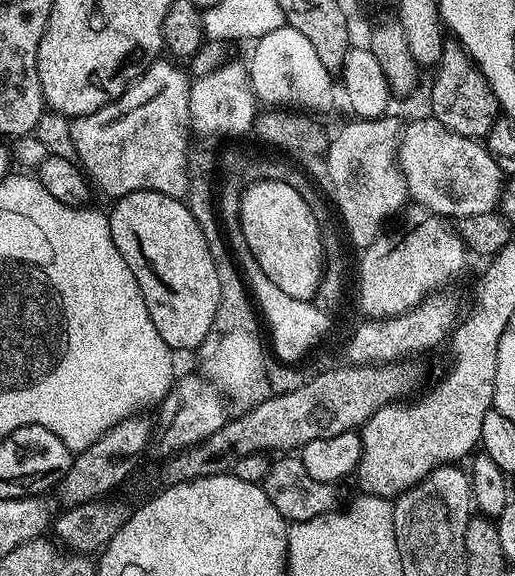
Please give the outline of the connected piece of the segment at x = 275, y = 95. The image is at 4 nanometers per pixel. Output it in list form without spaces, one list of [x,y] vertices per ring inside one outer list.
[[[285,25],[261,36],[256,44],[247,67],[253,93],[260,103],[315,114],[332,108],[335,102],[333,74],[323,66],[316,51],[312,49],[311,42],[299,30]]]

